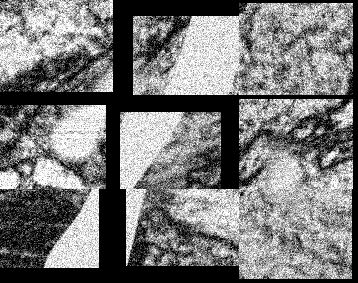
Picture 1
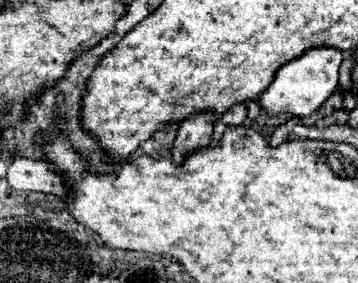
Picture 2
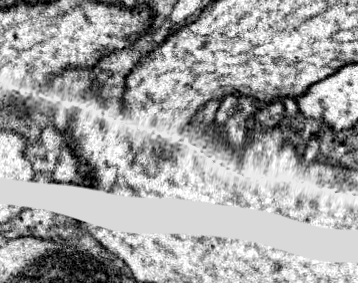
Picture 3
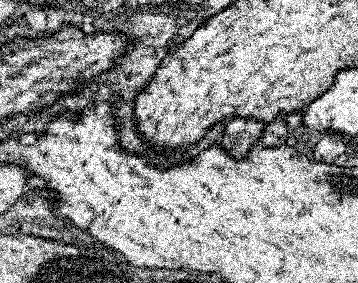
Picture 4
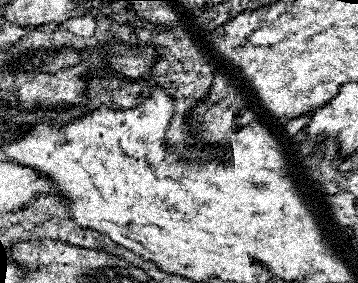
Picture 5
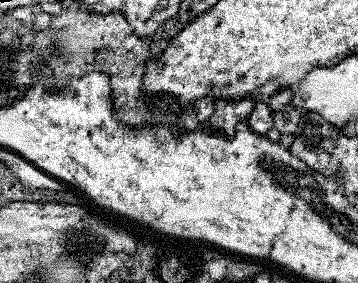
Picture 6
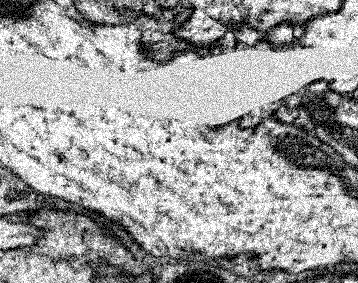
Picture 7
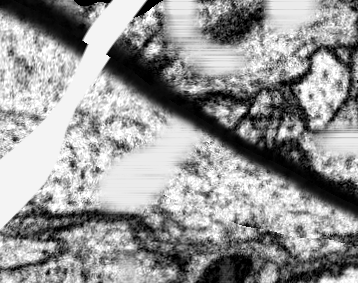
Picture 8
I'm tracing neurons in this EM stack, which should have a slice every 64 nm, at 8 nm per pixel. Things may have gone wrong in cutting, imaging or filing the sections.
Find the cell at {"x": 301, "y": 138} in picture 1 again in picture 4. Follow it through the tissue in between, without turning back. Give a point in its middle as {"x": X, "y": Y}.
{"x": 277, "y": 132}

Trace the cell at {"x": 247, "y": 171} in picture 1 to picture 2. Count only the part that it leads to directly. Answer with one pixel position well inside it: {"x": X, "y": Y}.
{"x": 196, "y": 131}

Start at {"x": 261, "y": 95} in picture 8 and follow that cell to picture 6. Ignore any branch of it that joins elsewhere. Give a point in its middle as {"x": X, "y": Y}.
{"x": 278, "y": 101}

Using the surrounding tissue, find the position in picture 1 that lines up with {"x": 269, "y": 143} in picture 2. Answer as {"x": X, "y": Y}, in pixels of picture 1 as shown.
{"x": 328, "y": 152}

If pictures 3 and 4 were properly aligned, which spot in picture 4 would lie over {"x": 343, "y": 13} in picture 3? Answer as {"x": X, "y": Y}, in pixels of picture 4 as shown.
{"x": 340, "y": 13}

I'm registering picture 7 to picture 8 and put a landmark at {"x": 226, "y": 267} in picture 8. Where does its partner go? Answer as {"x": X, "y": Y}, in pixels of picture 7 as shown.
{"x": 206, "y": 279}

